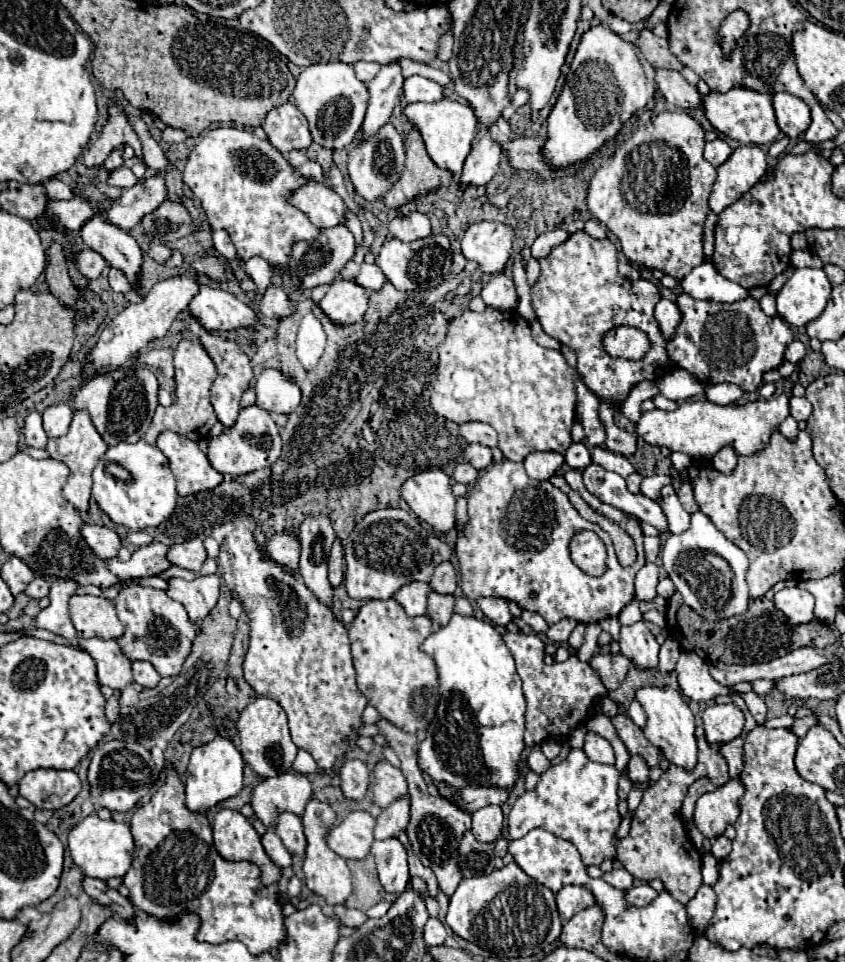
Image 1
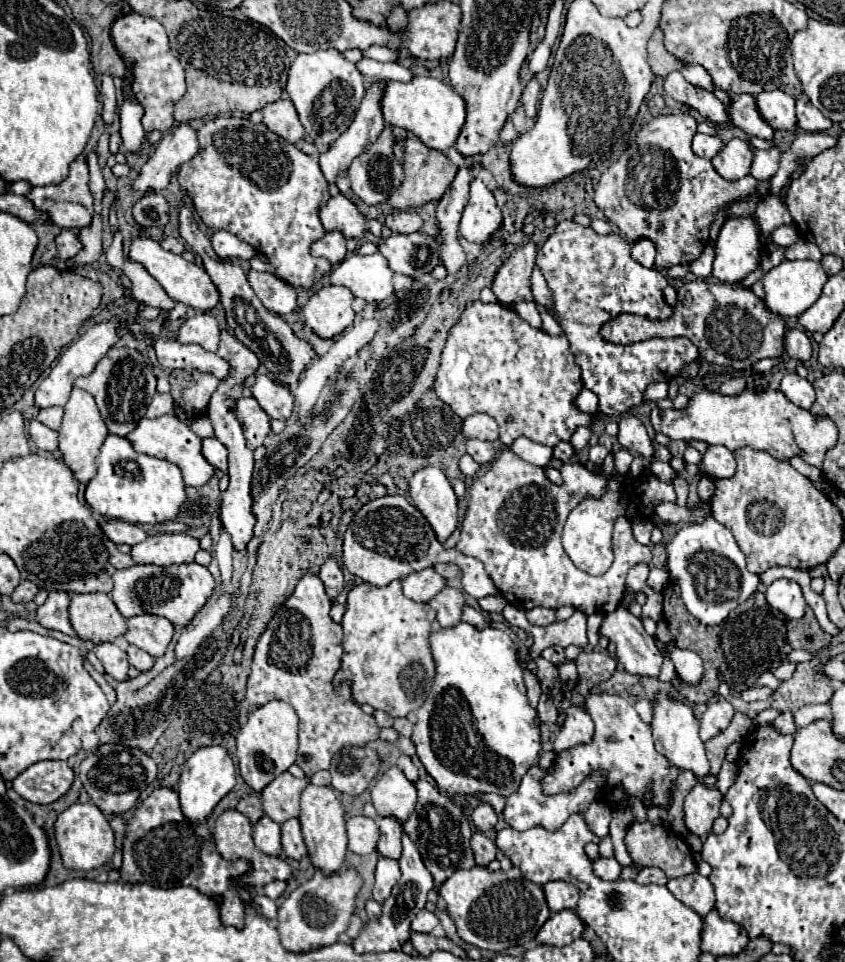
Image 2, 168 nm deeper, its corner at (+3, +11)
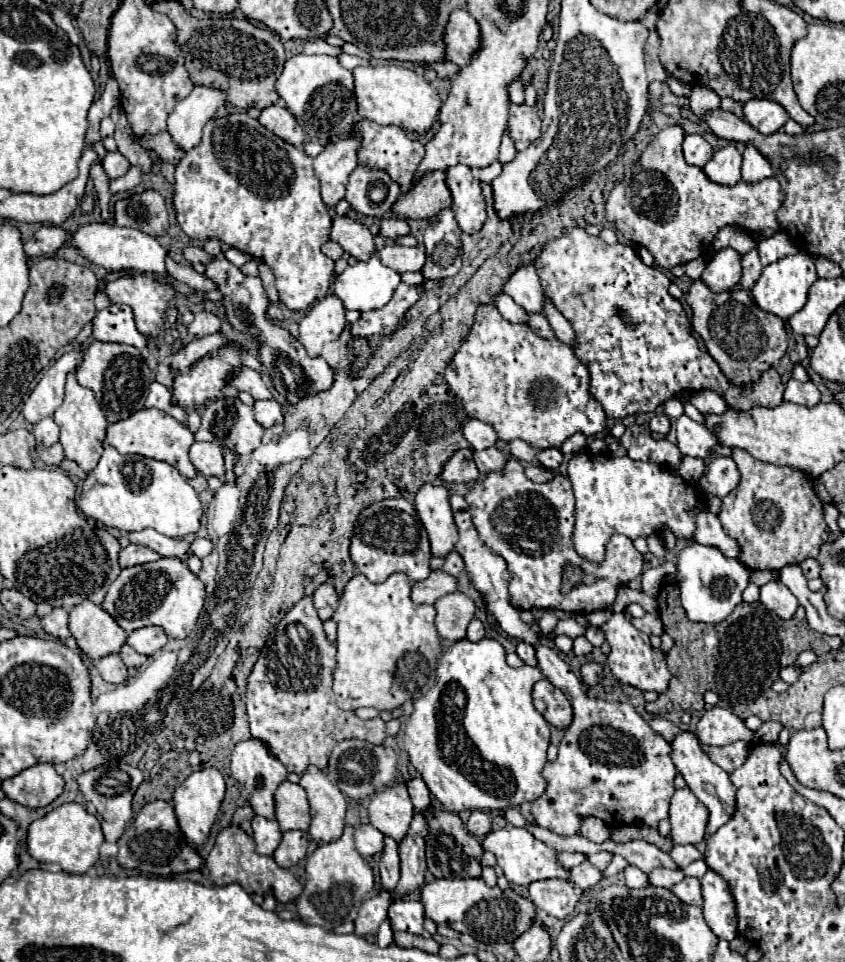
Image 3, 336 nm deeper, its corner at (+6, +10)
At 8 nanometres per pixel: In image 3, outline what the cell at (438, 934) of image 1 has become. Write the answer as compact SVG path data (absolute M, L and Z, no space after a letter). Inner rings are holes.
M392 901L388 907L392 931L408 931L414 935L424 933L424 907L420 901Z

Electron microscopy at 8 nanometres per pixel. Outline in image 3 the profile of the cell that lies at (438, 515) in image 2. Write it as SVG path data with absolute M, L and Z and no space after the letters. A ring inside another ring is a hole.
M424 485L416 493L416 511L426 527L434 557L446 557L456 545L456 525L448 503L448 491L442 485Z

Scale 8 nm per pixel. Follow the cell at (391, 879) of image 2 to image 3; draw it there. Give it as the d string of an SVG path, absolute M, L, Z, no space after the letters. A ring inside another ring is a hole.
M380 891L376 897L372 899L366 899L358 911L358 917L354 921L354 927L356 927L356 935L360 937L366 937L366 935L376 935L378 933L378 927L382 921L386 921L388 913L388 905L392 901L392 895L388 891Z

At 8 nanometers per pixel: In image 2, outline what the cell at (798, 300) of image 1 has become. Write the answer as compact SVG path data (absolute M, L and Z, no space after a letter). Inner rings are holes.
M793 260L793 262L781 262L779 266L771 268L761 278L765 286L765 304L771 312L779 316L799 316L803 314L815 300L819 300L821 290L827 282L827 274L823 272L823 266L813 260Z

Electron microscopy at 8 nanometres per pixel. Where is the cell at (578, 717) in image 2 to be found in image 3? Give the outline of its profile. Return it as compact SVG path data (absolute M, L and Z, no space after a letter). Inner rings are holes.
M542 679L534 685L532 703L550 725L564 729L572 723L570 701L564 697L564 693L560 689L552 687L552 683L548 679Z

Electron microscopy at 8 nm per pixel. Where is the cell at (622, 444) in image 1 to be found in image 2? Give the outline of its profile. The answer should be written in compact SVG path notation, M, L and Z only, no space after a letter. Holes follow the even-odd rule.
M627 416L619 422L617 440L631 454L639 454L645 458L653 456L653 446L651 446L651 440L647 436L647 430L641 424L641 420L637 420L635 416Z

